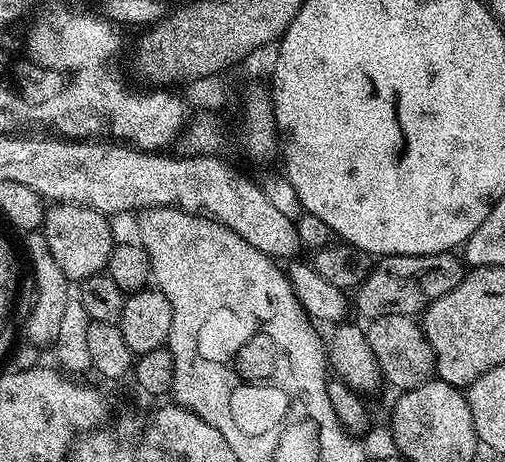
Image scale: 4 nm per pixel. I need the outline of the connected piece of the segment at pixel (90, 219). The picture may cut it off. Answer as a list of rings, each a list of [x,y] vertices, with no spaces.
[[[51,203],[47,207],[40,232],[46,235],[44,246],[52,254],[56,266],[64,270],[67,280],[81,282],[105,273],[106,263],[116,243],[114,232],[106,220],[109,219],[103,213],[79,204]]]

